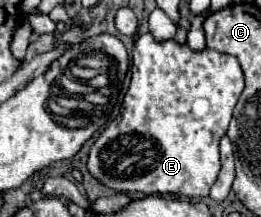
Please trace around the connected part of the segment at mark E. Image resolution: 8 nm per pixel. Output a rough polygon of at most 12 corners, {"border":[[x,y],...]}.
{"border":[[151,33],[87,169],[205,199],[241,91],[235,57]]}

